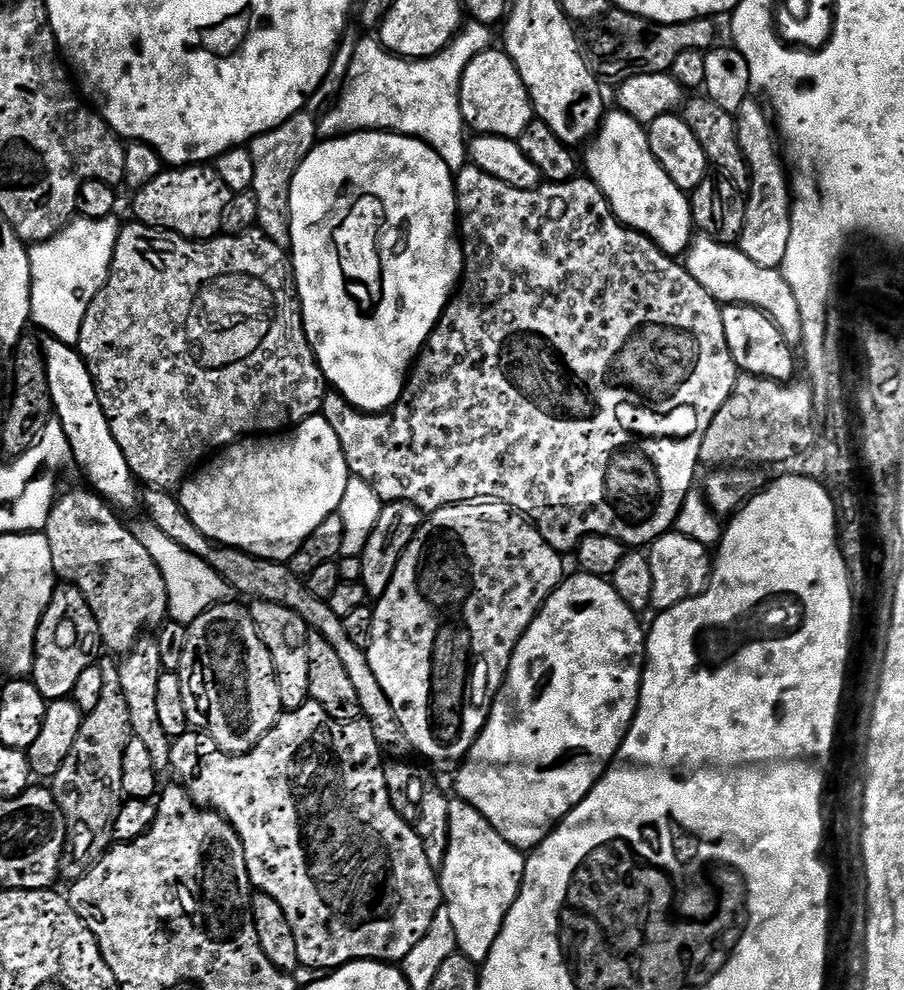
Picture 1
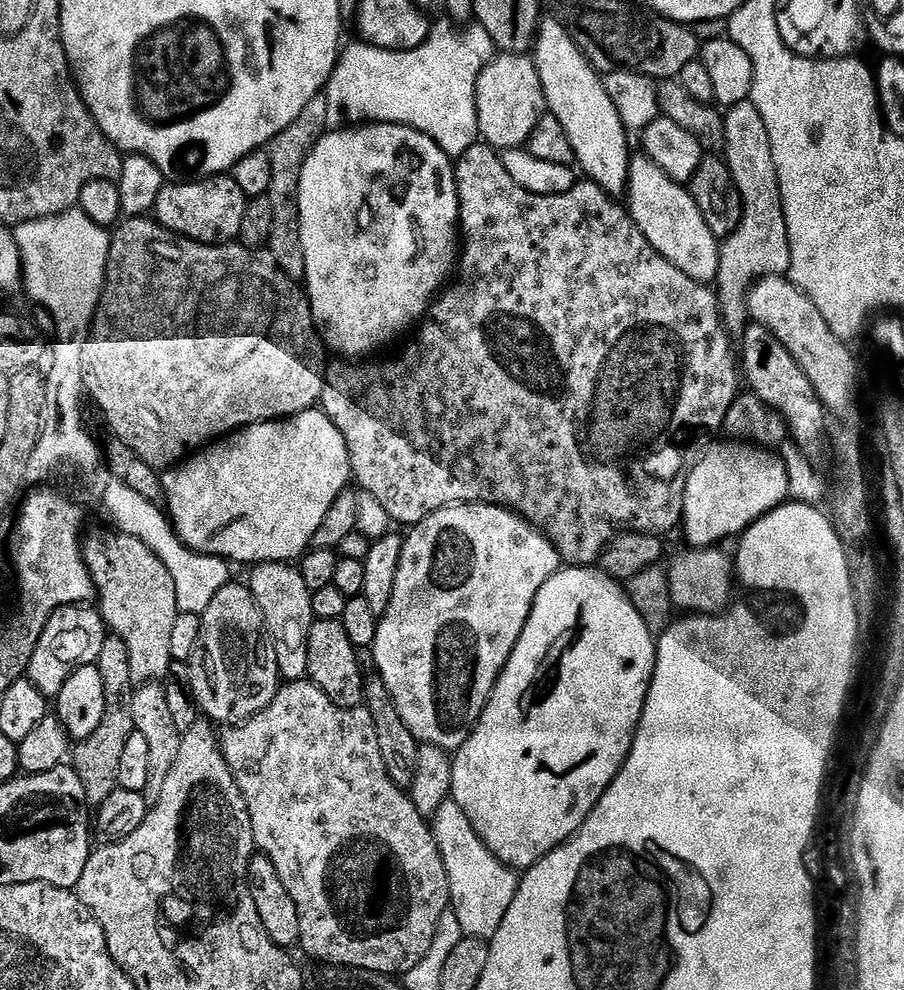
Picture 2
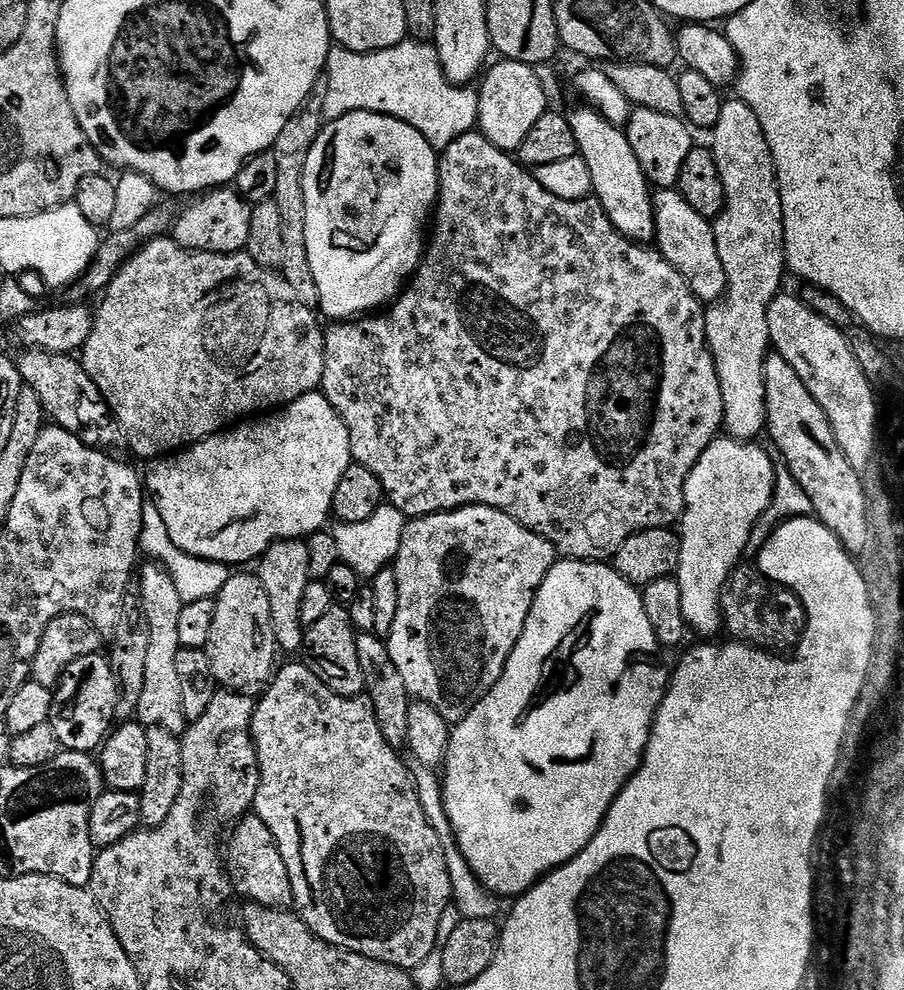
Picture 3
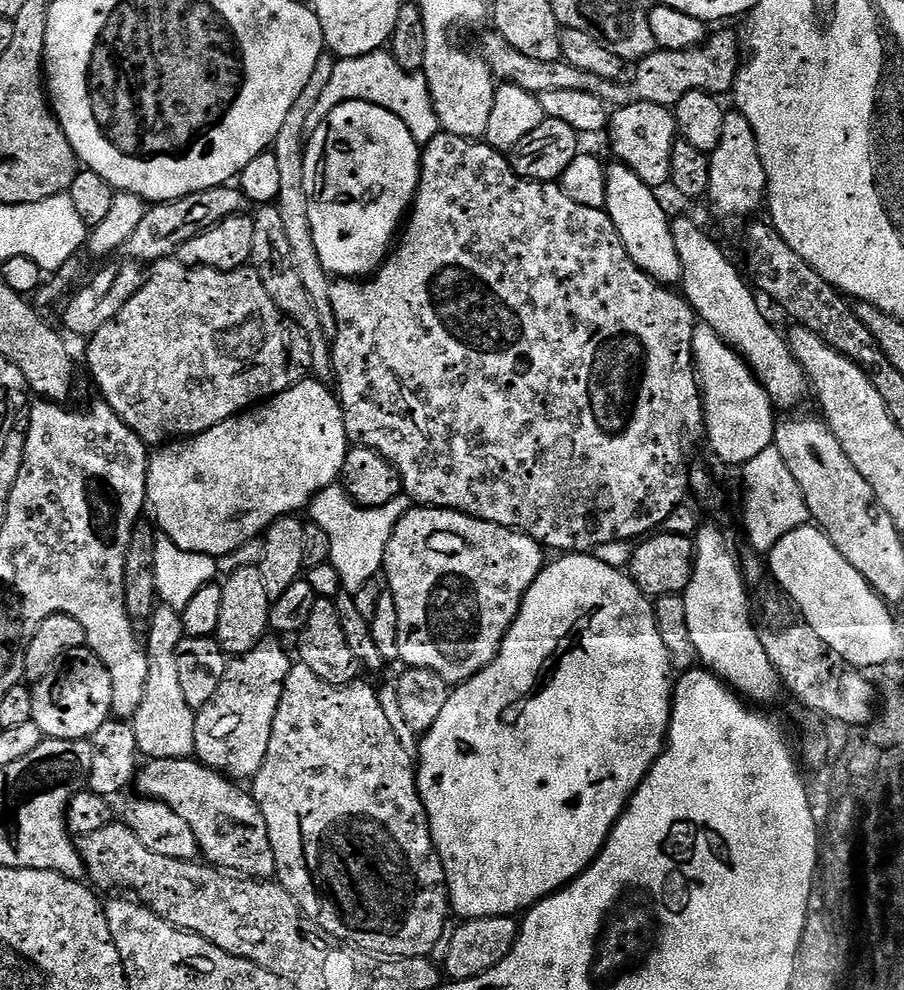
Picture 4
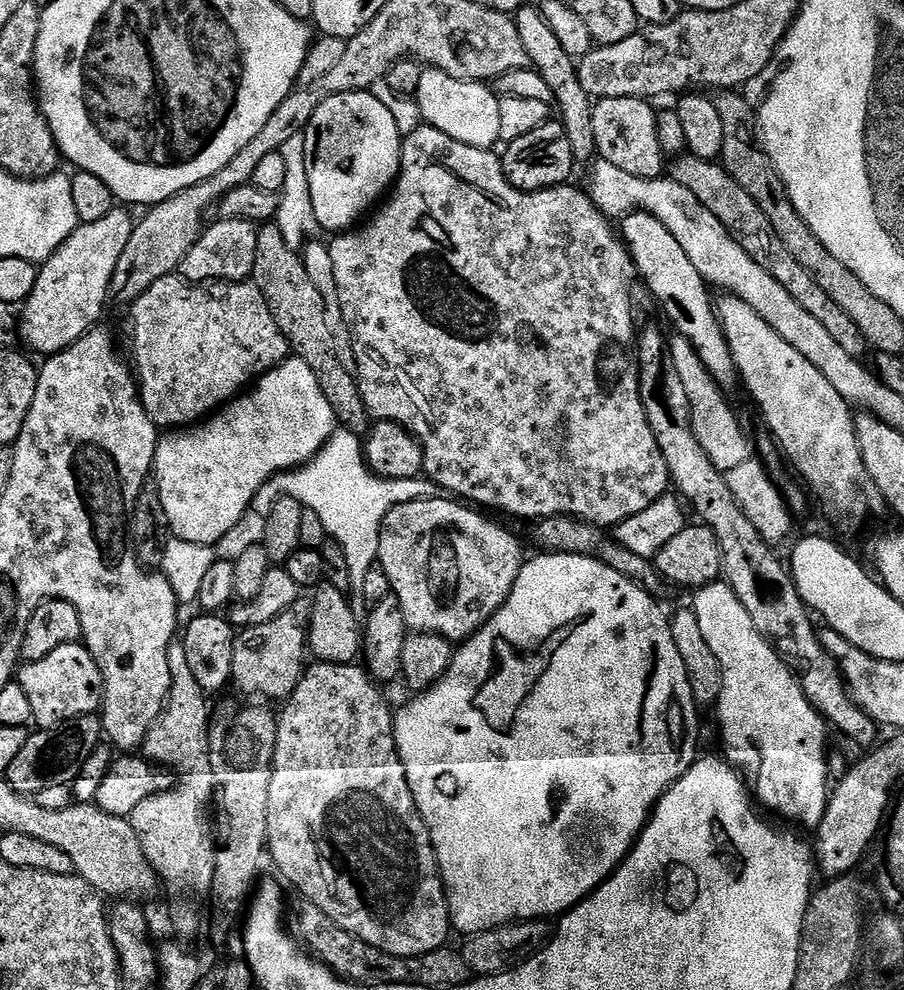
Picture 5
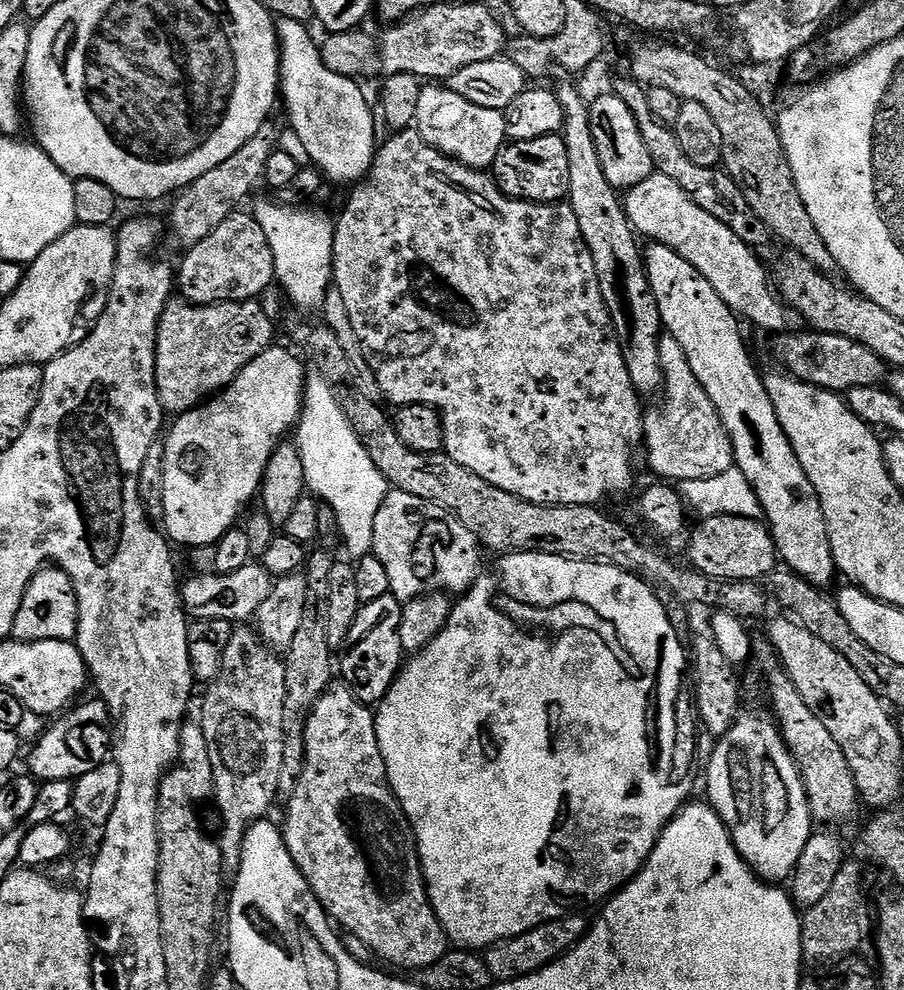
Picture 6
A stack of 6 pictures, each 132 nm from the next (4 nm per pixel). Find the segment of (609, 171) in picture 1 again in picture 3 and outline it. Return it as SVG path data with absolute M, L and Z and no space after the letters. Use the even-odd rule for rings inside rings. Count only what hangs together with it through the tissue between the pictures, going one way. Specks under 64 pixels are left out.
M660 190L655 193L656 210L655 247L664 255L664 260L674 266L688 280L694 294L705 305L711 306L722 299L726 288L726 270L722 270L722 258L718 258L718 246L714 242L712 224L686 198L682 198L679 190Z

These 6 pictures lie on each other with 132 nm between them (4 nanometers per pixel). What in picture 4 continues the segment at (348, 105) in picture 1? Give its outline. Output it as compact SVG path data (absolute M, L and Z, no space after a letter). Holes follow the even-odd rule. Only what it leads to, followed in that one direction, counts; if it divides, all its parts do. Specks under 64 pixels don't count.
M388 50L371 52L358 58L336 60L334 74L330 74L330 83L324 87L318 102L314 102L314 110L310 110L306 117L306 133L311 134L318 130L330 110L334 110L346 100L370 102L398 114L398 118L406 122L406 130L414 134L416 143L421 146L430 143L442 130L423 71L407 72L402 66L398 66L398 62Z

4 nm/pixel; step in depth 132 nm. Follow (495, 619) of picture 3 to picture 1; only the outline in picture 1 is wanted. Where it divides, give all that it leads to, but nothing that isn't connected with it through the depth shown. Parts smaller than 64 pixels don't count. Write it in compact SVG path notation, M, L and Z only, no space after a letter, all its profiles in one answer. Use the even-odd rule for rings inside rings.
M499 502L452 504L431 513L420 525L418 534L414 534L410 546L406 546L398 562L398 570L394 570L394 578L390 578L390 586L386 586L386 594L381 600L375 601L372 608L372 633L366 649L370 670L374 670L374 678L378 678L382 690L386 690L386 698L390 698L390 706L394 706L394 714L398 714L398 722L417 753L420 751L426 759L437 760L440 764L447 760L460 762L468 755L488 720L493 700L504 685L504 675L508 672L522 634L530 626L530 622L534 622L534 618L540 613L540 607L548 601L552 591L565 579L566 571L564 572L564 564L560 560L563 560L561 553L555 552L548 545L535 524L513 508Z

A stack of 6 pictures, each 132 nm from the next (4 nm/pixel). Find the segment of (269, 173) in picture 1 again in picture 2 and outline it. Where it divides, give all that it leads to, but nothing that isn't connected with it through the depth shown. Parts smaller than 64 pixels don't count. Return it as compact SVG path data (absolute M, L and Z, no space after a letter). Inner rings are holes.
M321 94L310 98L306 102L306 110L286 126L266 146L266 153L270 160L270 186L266 199L272 207L272 225L268 235L266 251L274 258L279 266L291 280L303 281L306 270L306 258L302 254L300 241L300 210L296 206L296 191L300 188L300 179L306 158L314 150L314 146L326 134L326 98Z

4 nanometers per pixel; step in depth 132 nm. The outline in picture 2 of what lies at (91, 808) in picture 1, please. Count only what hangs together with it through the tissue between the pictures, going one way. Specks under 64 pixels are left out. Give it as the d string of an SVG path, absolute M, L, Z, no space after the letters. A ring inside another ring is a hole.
M112 634L105 639L102 654L98 661L102 680L106 686L106 714L102 714L102 726L90 734L90 738L79 741L71 749L70 764L75 768L78 778L84 787L84 799L89 805L98 806L118 786L118 766L122 762L122 750L130 742L134 726L134 673L128 661L128 648L119 636Z

